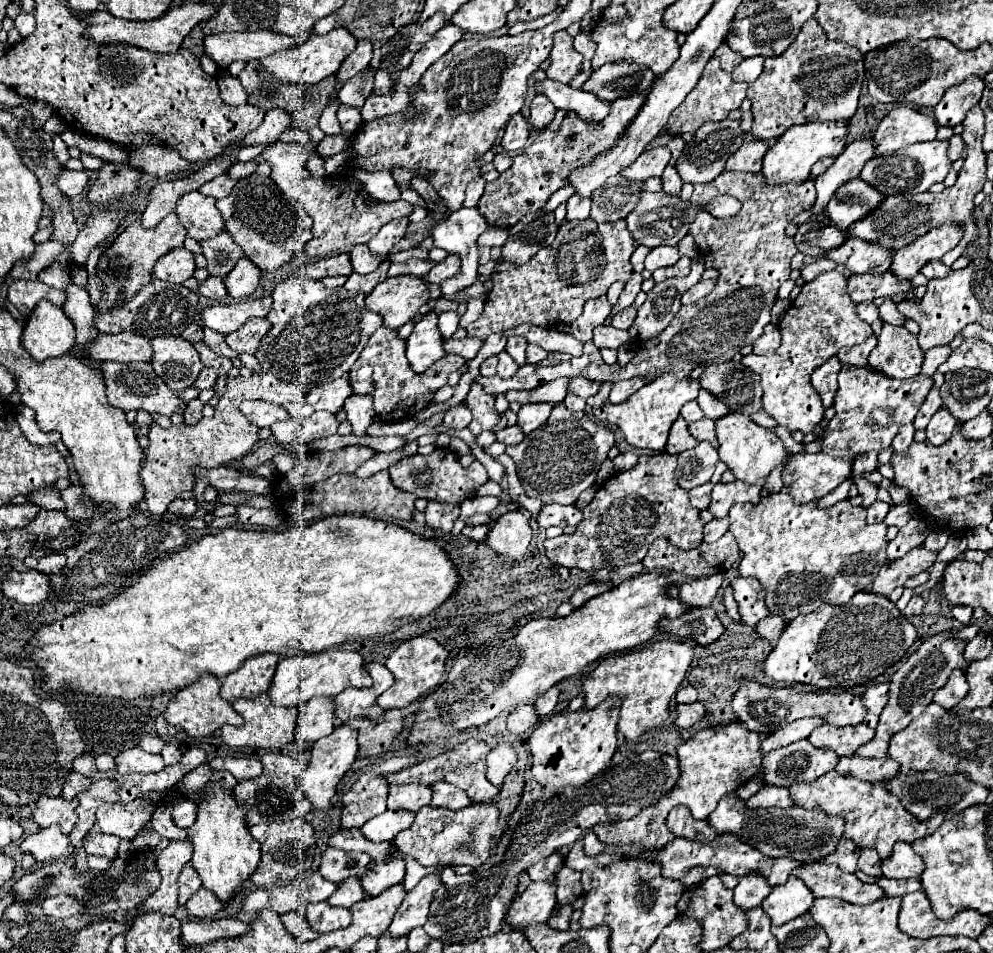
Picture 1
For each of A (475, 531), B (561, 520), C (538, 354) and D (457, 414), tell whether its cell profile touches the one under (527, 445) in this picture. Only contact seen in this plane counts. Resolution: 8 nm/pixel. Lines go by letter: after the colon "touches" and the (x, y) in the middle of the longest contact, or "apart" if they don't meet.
A: apart
B: touches (558, 503)
C: apart
D: apart

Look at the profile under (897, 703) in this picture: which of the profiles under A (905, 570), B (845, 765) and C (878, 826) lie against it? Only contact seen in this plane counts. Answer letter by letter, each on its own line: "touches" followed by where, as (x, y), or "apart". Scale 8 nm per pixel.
A: apart
B: touches (871, 757)
C: apart

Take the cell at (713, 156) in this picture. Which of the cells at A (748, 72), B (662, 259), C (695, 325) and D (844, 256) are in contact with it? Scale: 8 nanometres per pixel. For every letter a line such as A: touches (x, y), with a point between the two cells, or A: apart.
A: apart
B: apart
C: touches (710, 180)
D: apart

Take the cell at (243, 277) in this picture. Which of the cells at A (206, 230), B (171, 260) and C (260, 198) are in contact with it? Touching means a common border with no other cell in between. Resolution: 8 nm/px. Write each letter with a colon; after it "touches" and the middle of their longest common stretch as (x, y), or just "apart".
A: apart
B: apart
C: touches (253, 262)

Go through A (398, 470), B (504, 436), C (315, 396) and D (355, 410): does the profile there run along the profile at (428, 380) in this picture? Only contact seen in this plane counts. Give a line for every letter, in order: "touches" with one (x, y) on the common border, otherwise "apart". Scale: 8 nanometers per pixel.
A: apart
B: apart
C: touches (350, 384)
D: touches (372, 402)

